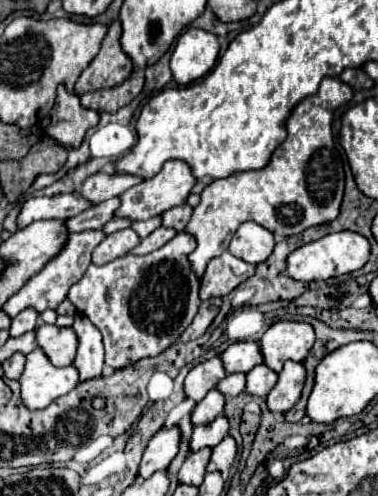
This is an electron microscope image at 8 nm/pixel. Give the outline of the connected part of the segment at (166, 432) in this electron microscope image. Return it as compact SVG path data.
M178 426L158 430L150 438L150 442L148 442L146 450L144 450L144 458L140 462L138 476L140 478L150 478L156 470L166 470L168 464L178 454L178 442L180 442Z

